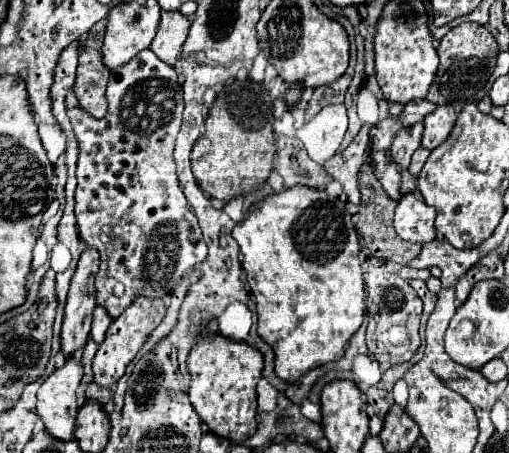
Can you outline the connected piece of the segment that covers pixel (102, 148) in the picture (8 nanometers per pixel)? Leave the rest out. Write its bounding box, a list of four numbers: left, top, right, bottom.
[69,50,207,318]

